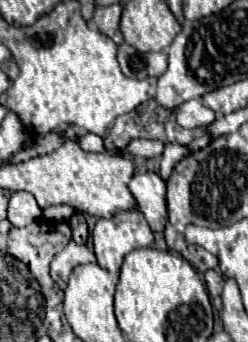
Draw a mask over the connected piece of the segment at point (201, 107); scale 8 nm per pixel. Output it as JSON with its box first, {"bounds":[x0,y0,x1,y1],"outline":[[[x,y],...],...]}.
{"bounds":[174,99,216,129],"outline":[[[190,99],[190,101],[182,103],[174,113],[176,113],[176,121],[184,129],[204,127],[204,125],[210,125],[216,119],[214,111],[210,107],[206,107],[200,99]]]}

